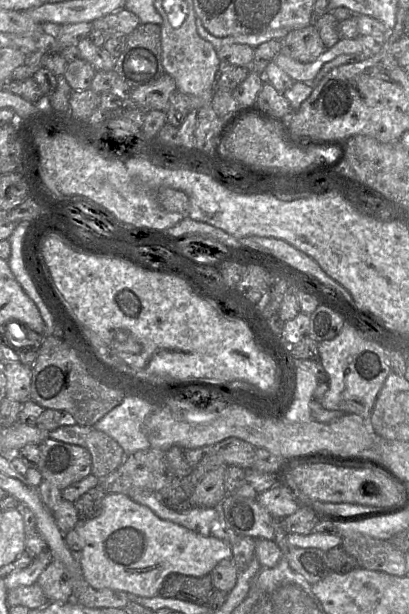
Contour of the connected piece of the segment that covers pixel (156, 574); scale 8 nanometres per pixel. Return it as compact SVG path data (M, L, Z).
M107 493L102 499L99 514L88 520L80 520L73 530L76 530L81 541L78 559L83 578L94 589L111 589L128 595L151 598L159 594L162 582L171 573L202 577L209 575L222 560L232 559L229 543L161 519L150 508L122 493Z

